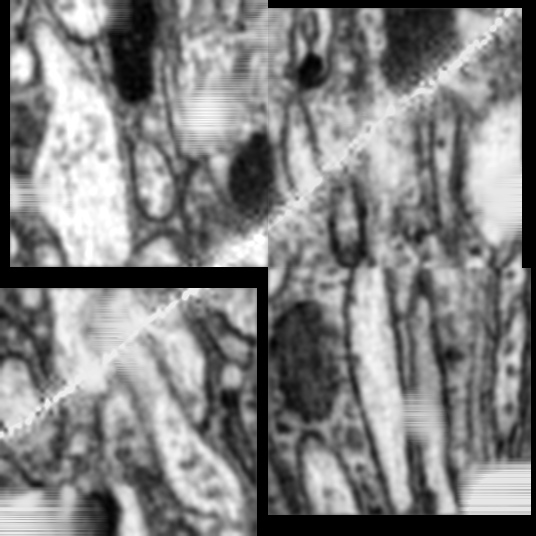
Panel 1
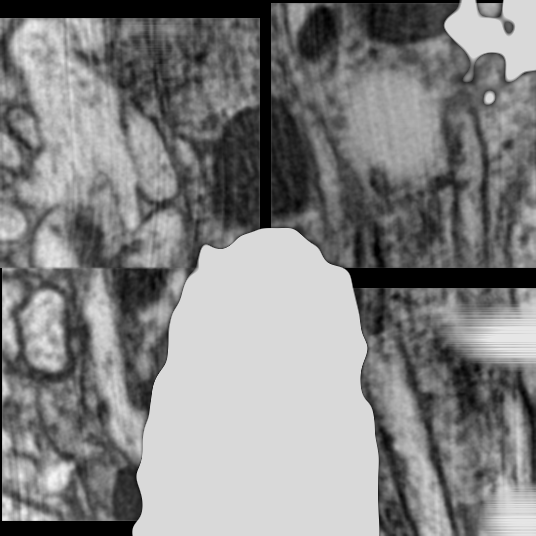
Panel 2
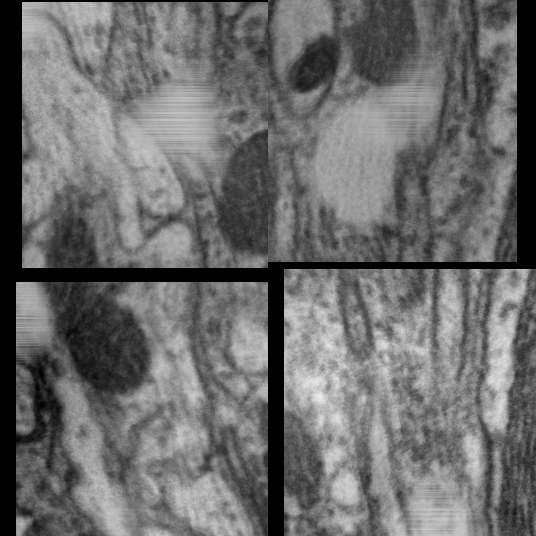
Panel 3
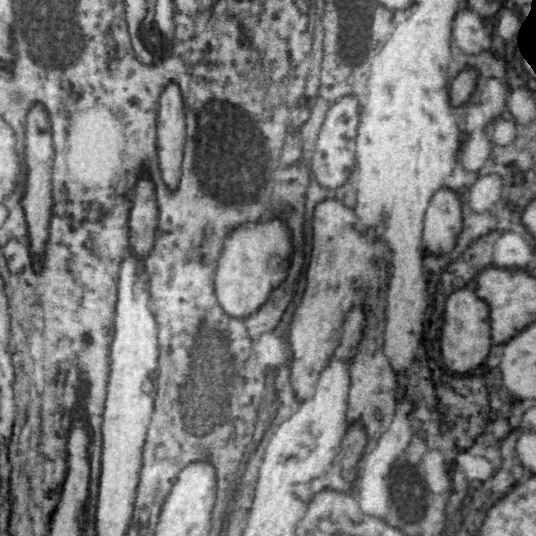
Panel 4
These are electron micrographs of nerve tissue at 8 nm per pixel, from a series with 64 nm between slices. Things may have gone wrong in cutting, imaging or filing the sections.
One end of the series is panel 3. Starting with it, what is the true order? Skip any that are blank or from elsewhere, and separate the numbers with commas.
3, 2, 4, 1

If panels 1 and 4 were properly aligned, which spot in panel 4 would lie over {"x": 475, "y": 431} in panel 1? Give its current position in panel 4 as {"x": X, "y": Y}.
{"x": 33, "y": 444}

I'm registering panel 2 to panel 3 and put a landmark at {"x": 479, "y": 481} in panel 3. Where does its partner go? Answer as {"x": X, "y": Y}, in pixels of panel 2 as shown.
{"x": 523, "y": 453}

